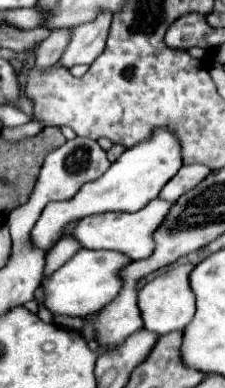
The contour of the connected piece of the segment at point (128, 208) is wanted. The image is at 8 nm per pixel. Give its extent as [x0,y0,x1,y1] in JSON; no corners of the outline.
[30,128,182,252]

